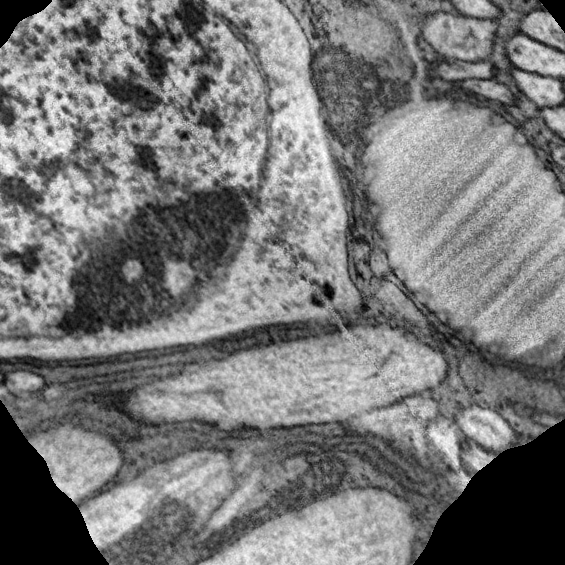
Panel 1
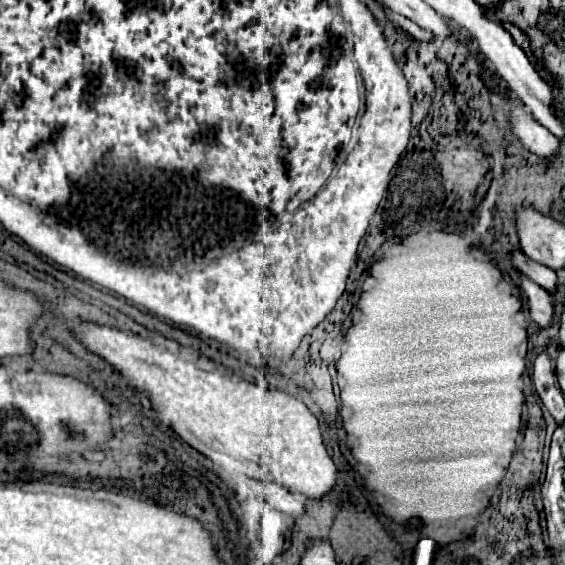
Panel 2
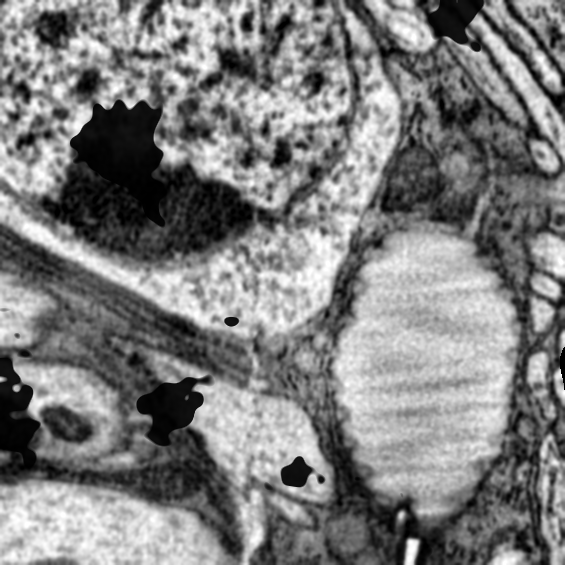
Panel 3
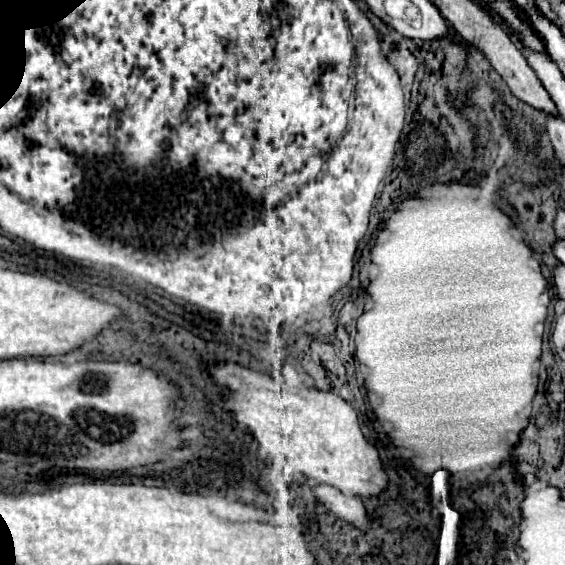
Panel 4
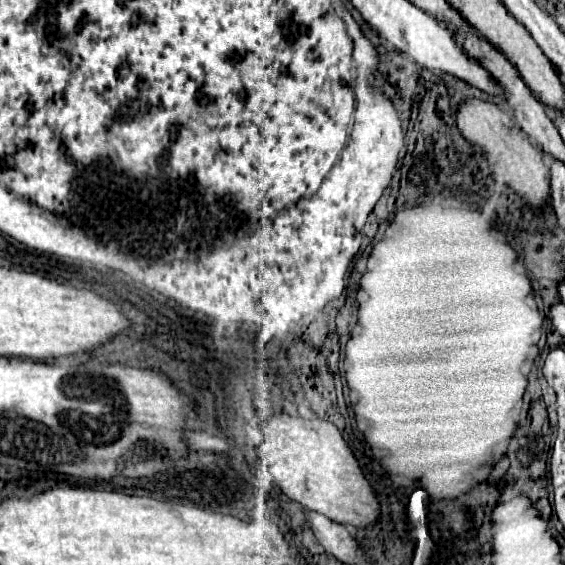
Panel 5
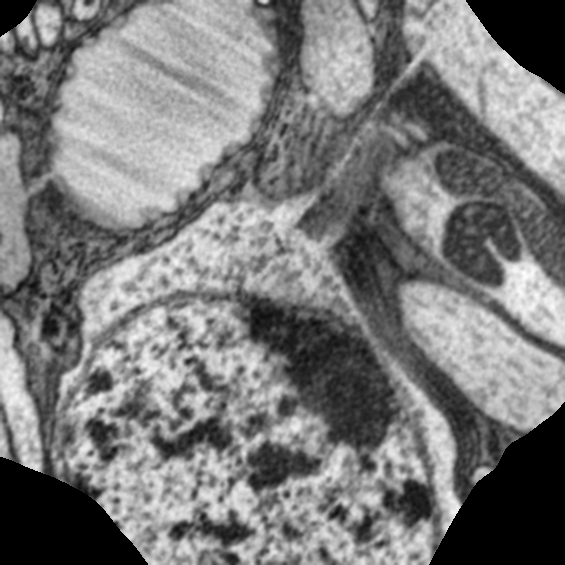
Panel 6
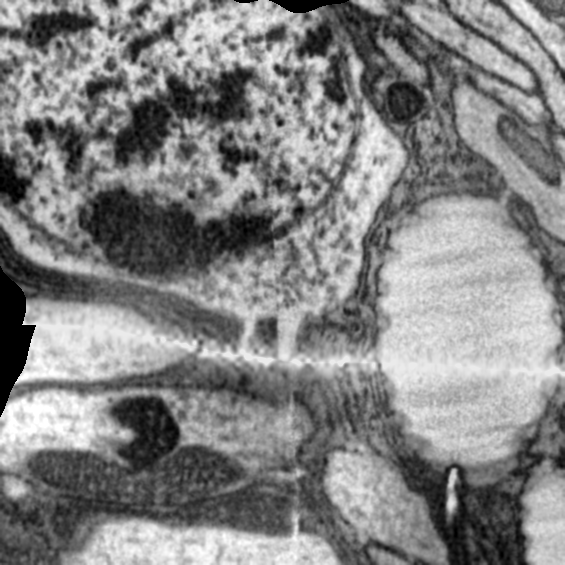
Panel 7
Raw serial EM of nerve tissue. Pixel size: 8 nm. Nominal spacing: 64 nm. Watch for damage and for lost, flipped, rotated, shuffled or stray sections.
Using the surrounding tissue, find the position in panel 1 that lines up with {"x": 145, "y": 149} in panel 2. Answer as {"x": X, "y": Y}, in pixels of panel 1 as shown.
{"x": 106, "y": 215}

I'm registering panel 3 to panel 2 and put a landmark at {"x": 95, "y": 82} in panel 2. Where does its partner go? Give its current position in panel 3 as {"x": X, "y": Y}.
{"x": 90, "y": 76}

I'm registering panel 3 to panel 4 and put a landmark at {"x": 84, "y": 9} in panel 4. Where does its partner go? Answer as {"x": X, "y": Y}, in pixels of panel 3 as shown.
{"x": 87, "y": 7}

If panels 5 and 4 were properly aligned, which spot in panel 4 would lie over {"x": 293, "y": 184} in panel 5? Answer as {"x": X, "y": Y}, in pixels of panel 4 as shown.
{"x": 296, "y": 167}

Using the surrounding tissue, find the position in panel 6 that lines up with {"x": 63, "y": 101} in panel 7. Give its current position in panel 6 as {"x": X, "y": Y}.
{"x": 324, "y": 536}

